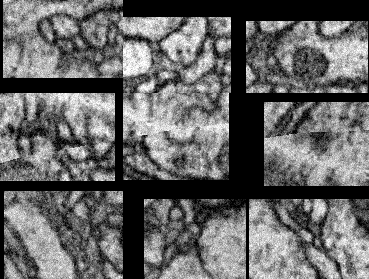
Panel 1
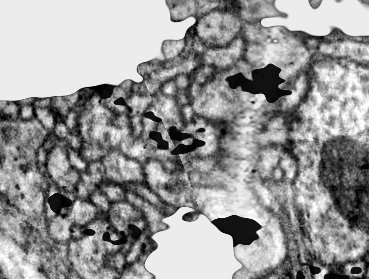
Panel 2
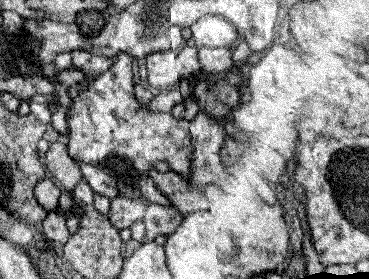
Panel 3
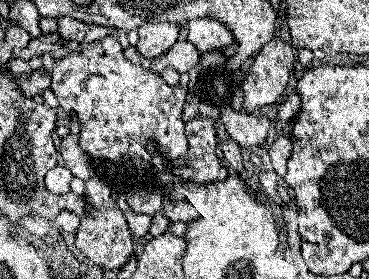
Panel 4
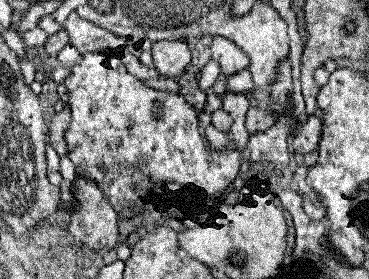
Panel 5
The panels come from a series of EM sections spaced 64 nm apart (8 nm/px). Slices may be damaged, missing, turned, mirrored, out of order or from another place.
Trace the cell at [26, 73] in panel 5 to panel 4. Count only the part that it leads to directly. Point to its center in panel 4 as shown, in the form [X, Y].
[18, 66]

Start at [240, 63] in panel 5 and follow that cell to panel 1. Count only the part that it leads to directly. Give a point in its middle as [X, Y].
[183, 47]

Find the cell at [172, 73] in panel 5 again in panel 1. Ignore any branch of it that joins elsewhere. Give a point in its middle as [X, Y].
[124, 59]

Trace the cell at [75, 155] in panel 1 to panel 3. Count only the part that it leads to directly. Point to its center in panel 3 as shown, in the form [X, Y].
[62, 167]

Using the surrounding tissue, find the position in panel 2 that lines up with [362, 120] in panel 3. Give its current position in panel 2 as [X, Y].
[359, 117]

